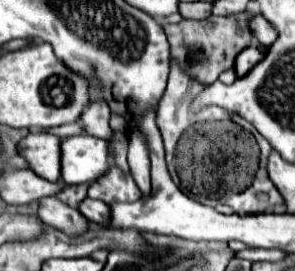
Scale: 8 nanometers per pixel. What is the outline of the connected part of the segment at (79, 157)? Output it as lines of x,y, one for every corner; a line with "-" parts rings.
74,135
62,143
62,181
94,183
114,165
110,145
92,135

